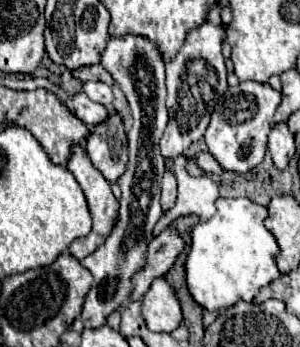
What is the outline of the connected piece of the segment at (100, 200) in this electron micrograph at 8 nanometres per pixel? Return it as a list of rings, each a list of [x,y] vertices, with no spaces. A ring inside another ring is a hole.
[[[74,146],[74,148],[72,148],[72,154],[70,154],[70,158],[68,158],[66,168],[74,174],[76,182],[80,184],[80,188],[82,188],[86,200],[88,200],[90,214],[92,214],[92,230],[90,230],[90,234],[84,236],[84,238],[74,240],[74,242],[70,244],[70,254],[72,254],[74,258],[82,260],[82,258],[86,258],[88,254],[92,254],[100,244],[104,244],[104,240],[108,238],[108,234],[110,234],[110,230],[112,230],[112,226],[114,226],[114,218],[116,218],[116,214],[118,214],[118,200],[114,198],[108,180],[102,176],[100,170],[94,168],[94,164],[90,162],[90,158],[88,158],[88,154],[84,152],[82,146]]]

